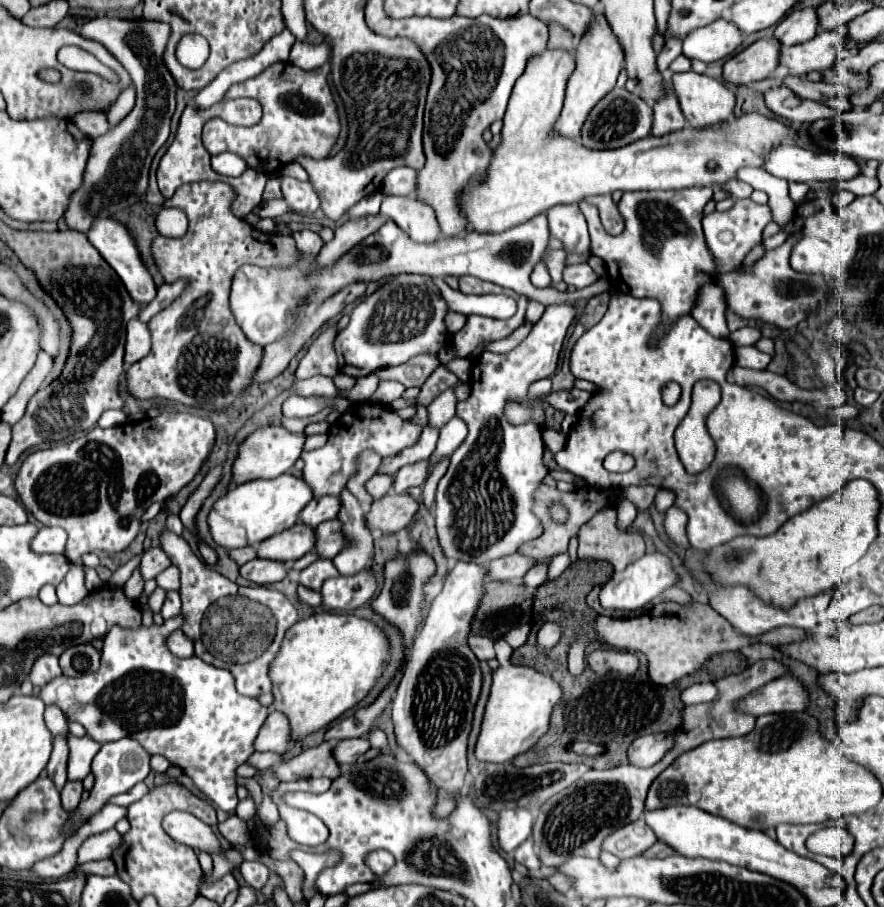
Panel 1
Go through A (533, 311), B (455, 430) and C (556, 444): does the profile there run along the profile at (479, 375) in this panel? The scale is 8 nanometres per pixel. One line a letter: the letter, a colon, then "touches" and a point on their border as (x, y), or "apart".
A: touches (541, 315)
B: touches (466, 434)
C: touches (543, 438)

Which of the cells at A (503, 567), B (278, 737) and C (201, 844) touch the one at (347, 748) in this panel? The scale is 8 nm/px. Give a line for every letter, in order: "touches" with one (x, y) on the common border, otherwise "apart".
A: apart
B: apart
C: apart

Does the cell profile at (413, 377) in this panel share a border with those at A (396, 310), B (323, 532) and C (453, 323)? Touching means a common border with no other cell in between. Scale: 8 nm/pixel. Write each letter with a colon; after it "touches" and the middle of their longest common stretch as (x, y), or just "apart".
A: touches (405, 362)
B: apart
C: apart

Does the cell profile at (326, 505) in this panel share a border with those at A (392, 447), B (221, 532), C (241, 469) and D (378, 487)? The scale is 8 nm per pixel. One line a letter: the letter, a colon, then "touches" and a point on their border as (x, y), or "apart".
A: touches (325, 495)
B: touches (302, 508)
C: apart
D: apart

